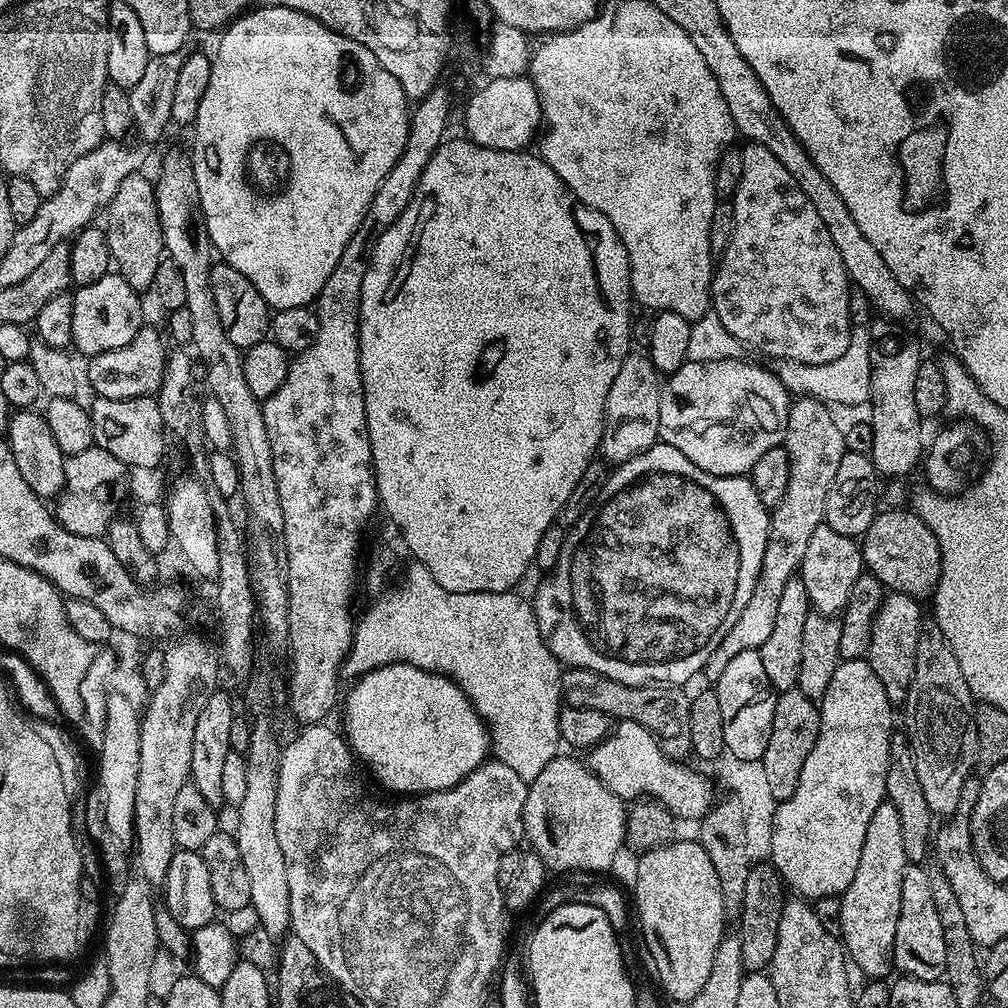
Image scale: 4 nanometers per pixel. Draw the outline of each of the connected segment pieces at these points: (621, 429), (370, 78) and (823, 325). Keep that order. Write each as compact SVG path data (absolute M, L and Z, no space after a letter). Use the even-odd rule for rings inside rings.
M630 354L622 362L614 383L610 385L610 394L606 394L604 433L600 439L599 451L609 465L625 464L660 440L658 410L661 387L662 373L653 366L647 354Z
M282 6L254 8L237 16L219 33L220 45L216 52L211 53L210 83L206 85L202 106L198 106L198 118L194 125L196 133L192 136L192 148L190 147L194 182L200 199L200 213L204 215L204 225L219 259L234 266L238 274L246 274L246 278L254 282L258 294L262 294L269 309L307 308L319 297L322 286L326 286L326 278L334 274L334 266L338 266L338 258L342 258L342 250L346 250L346 242L350 242L354 230L358 230L378 186L382 186L382 178L390 174L390 169L394 162L398 162L406 146L410 101L398 78L387 72L382 62L378 62L378 58L374 58L374 54L366 50L366 46L354 42L348 36L339 36L313 16L307 16L298 10ZM344 59L352 63L352 68L356 71L356 84L360 88L348 89L344 85Z
M748 142L740 148L740 153L742 154L742 178L730 200L734 214L734 234L714 268L711 311L718 318L722 318L722 329L725 333L729 332L740 344L749 344L750 347L765 352L770 356L769 358L812 364L834 362L834 358L842 358L842 354L846 354L846 346L850 346L854 327L850 318L850 281L846 266L842 266L842 254L838 254L838 246L834 246L834 241L830 239L830 230L826 230L826 222L818 218L818 210L814 210L814 202L810 202L810 198L802 194L802 186L794 182L790 170L786 170L786 166L782 166L782 162L778 162L778 158L774 158L774 154L766 150L766 146Z

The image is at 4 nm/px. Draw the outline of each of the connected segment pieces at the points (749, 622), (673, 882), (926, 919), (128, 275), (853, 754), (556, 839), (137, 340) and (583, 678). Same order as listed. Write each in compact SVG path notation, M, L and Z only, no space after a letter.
M801 396L791 401L788 409L788 425L784 431L782 445L788 451L790 482L786 486L786 494L782 502L778 502L778 506L770 512L770 539L766 542L766 554L762 554L762 570L754 582L754 594L750 594L750 602L746 602L742 614L738 614L734 626L730 626L726 638L722 638L718 646L714 646L714 654L710 654L710 658L704 663L702 672L703 675L709 676L709 681L716 681L722 674L722 670L726 670L726 665L736 655L742 654L742 650L759 650L762 642L766 642L766 637L774 630L774 617L778 614L778 602L782 589L786 587L786 582L790 582L792 576L799 573L802 554L806 554L806 542L810 542L814 530L818 530L818 526L824 523L824 511L830 494L830 486L834 482L834 474L838 474L838 462L842 462L846 451L845 429L836 425L832 412L833 409L823 400L812 399L811 396Z
M676 838L667 844L641 851L639 856L640 861L636 864L634 912L640 915L644 944L656 963L656 972L660 975L659 987L664 987L674 999L687 1002L694 999L698 990L702 990L710 974L710 965L714 962L714 950L718 950L718 942L726 935L726 917L718 873L714 870L714 862L710 862L710 854L706 854L706 850L695 839Z
M916 862L909 863L902 874L902 906L898 914L898 930L894 934L892 958L895 967L901 968L904 971L901 973L913 980L939 980L946 970L946 938L942 935L942 922L938 918L938 909L934 906L934 890L930 890L928 868Z
M143 171L130 174L130 178L124 179L122 186L118 186L118 194L114 194L114 198L108 203L108 224L104 228L104 237L115 271L123 280L130 282L132 289L138 293L151 289L154 273L166 256L156 205L156 190L153 181L147 180L144 175Z
M841 659L840 665L834 670L834 678L830 678L830 686L826 690L824 699L819 701L820 709L820 729L818 730L818 742L814 742L814 750L810 750L810 755L806 758L806 763L802 765L802 778L798 782L798 790L790 794L788 800L781 800L775 805L776 813L772 816L772 857L770 863L777 872L780 873L780 879L784 881L789 889L792 888L797 897L803 898L809 902L814 902L818 898L827 896L841 897L850 886L854 879L854 874L858 870L858 858L862 858L862 842L866 842L866 826L870 826L870 818L874 810L878 810L880 804L886 800L886 770L888 769L888 759L890 758L890 742L894 725L892 725L892 711L894 705L889 700L882 682L878 682L878 674L868 664L867 659L858 660Z
M558 754L546 762L546 770L528 784L526 806L524 807L523 839L535 855L542 858L545 869L556 872L604 872L616 860L620 847L625 847L628 818L625 801L612 793L592 773L583 759Z
M141 326L138 330L138 334L134 334L134 338L130 341L126 346L122 346L118 350L106 350L102 354L98 354L97 356L91 357L88 361L88 369L86 371L86 382L88 380L88 384L93 388L93 393L96 396L101 396L102 398L122 398L125 400L126 398L138 398L139 396L150 396L155 397L157 393L159 393L160 387L162 386L162 378L164 377L164 371L166 370L166 362L168 361L168 353L170 351L169 345L166 343L164 345L164 340L160 337L160 332L156 328L148 328L149 326Z
M565 667L560 673L560 695L563 703L570 708L602 710L609 718L617 721L633 720L638 726L646 726L662 746L664 755L683 761L684 756L693 755L690 742L689 693L679 692L676 686L653 686L648 682L623 684L614 678L606 678L589 668Z

